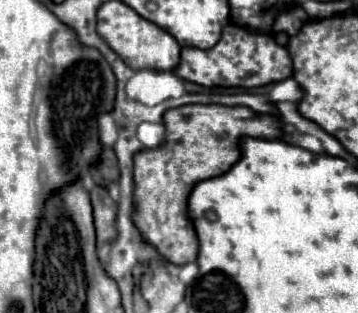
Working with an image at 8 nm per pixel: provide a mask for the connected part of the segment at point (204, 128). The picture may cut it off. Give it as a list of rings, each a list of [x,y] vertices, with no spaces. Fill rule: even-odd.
[[[182,105],[164,113],[164,127],[166,137],[164,143],[156,149],[142,149],[134,155],[134,195],[132,195],[132,221],[140,231],[142,241],[156,247],[156,251],[174,265],[186,265],[196,261],[198,255],[198,241],[186,215],[186,201],[192,187],[198,181],[216,177],[226,173],[240,157],[238,139],[242,137],[262,137],[262,139],[278,139],[282,131],[278,129],[280,121],[270,115],[258,115],[246,107],[224,107],[224,105]],[[226,133],[226,139],[220,135]]]

